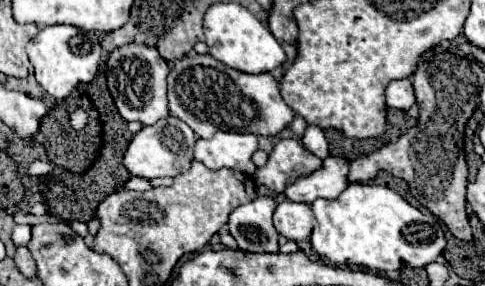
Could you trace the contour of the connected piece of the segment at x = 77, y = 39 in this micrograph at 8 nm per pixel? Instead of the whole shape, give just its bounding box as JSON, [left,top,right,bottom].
[26,25,102,99]

